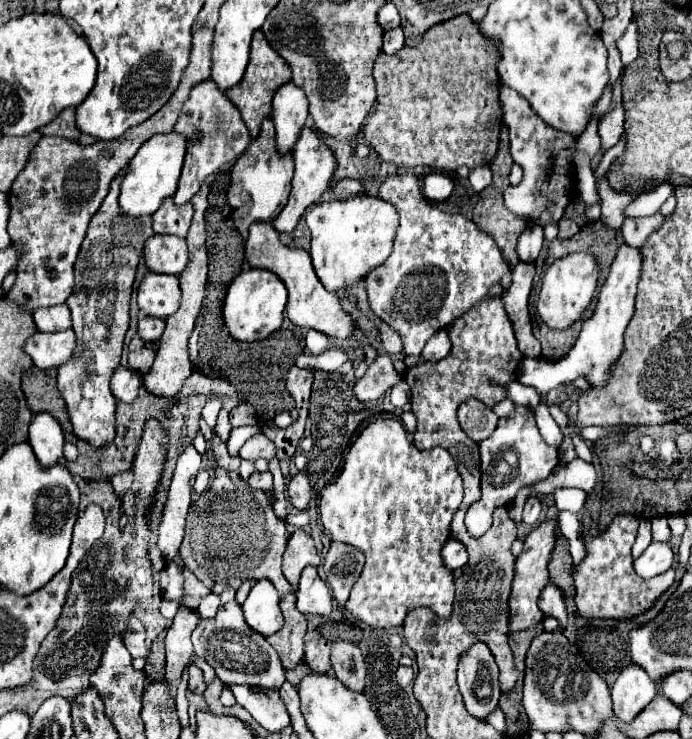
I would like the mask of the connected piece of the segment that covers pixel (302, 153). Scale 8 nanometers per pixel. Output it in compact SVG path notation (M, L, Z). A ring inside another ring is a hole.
M303 129L295 149L293 149L293 159L295 159L295 177L293 177L293 189L289 195L287 205L281 209L281 213L277 215L277 219L273 221L273 227L277 231L293 231L295 225L299 223L301 215L305 213L305 209L313 203L317 203L321 199L321 195L327 191L329 181L333 177L333 169L335 169L335 157L331 153L331 149L319 139L319 135L313 129Z

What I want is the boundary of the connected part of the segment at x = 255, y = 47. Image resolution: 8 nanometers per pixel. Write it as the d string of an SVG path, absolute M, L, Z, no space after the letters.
M255 31L253 43L251 43L251 57L249 57L247 71L245 71L243 79L235 87L229 87L225 91L225 95L239 109L239 113L241 113L241 117L243 117L243 121L245 121L245 125L247 125L247 129L249 129L253 139L259 135L261 121L271 115L273 93L277 91L277 87L281 87L287 81L291 81L291 69L289 69L287 61L269 47L269 43L265 41L265 35L261 31Z

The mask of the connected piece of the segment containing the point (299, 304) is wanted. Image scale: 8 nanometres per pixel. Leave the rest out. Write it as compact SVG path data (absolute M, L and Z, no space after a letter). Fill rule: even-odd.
M257 221L249 227L249 237L245 241L245 259L251 267L261 267L261 269L267 269L267 271L273 271L275 275L279 275L279 279L285 283L285 287L289 291L287 315L295 325L321 331L327 337L333 337L339 341L357 341L357 347L363 349L363 341L359 341L353 335L357 331L355 319L341 307L337 293L327 291L321 285L319 277L315 275L309 253L305 249L287 249L279 241L279 233L271 227L271 223Z

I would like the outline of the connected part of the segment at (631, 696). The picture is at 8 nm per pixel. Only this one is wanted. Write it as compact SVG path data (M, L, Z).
M631 663L619 673L617 681L611 687L613 711L621 721L629 723L657 693L657 683L647 677L645 669Z

